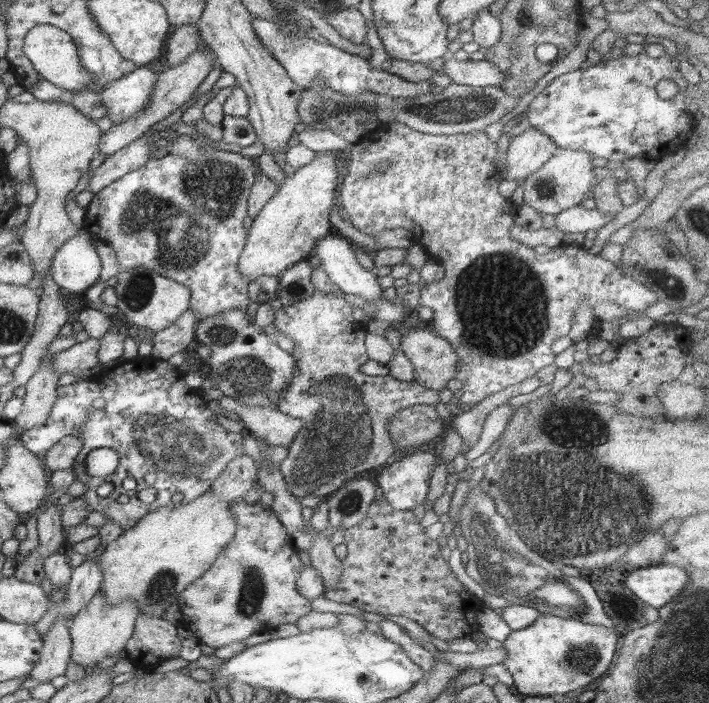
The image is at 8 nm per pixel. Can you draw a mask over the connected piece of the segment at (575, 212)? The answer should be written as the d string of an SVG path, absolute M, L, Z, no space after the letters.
M580 204L556 215L555 227L564 233L582 234L588 230L598 231L615 218L616 214L605 214L595 209L585 209Z

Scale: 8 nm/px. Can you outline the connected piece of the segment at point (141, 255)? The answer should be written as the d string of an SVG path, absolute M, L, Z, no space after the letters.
M198 132L196 138L178 135L175 140L171 140L169 155L150 157L142 168L93 194L92 201L85 208L82 227L93 238L106 242L115 250L121 272L144 267L188 288L192 294L190 309L198 320L236 309L244 311L249 319L246 313L252 303L248 296L249 281L238 272L237 264L247 241L247 232L242 222L249 216L247 200L257 173L260 172L258 162L240 153L207 146L205 142L208 142L208 137Z

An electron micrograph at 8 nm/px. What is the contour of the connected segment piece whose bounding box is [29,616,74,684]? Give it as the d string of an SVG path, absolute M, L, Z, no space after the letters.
M74 616L59 618L52 629L43 636L44 648L40 658L29 672L32 680L38 680L39 684L52 680L66 672L71 661L72 639L70 639L70 620Z

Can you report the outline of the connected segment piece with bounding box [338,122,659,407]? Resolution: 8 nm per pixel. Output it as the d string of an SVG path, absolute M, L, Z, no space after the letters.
M388 122L388 123L382 123L380 124L375 130L369 131L368 133L365 133L362 136L362 139L358 143L354 143L354 146L352 146L352 150L347 153L350 155L350 165L348 166L348 170L345 174L342 175L342 178L340 179L339 184L339 192L340 197L339 200L342 202L344 206L344 210L346 210L346 214L348 214L348 218L351 221L350 224L352 224L355 228L357 228L360 232L363 232L364 234L378 234L379 232L382 232L383 230L392 230L394 228L405 228L406 230L409 230L413 234L413 238L416 240L416 242L419 245L422 245L431 256L431 259L434 261L437 261L444 267L444 278L441 278L439 281L436 281L435 283L428 283L421 287L420 290L420 300L419 304L420 307L428 307L432 308L433 310L433 319L430 320L430 323L428 324L432 330L434 330L438 336L441 336L444 338L444 340L447 340L456 351L457 357L459 358L459 364L458 364L458 370L455 372L454 378L456 380L460 380L462 382L462 388L459 392L459 402L458 404L462 407L465 404L472 404L477 405L481 400L484 400L484 397L490 396L492 394L496 394L497 392L500 392L501 390L504 390L508 388L509 386L512 386L514 384L518 384L519 382L522 382L524 379L532 378L536 373L541 369L544 368L544 366L550 366L554 362L554 358L556 358L556 353L552 351L552 344L558 340L558 338L562 338L562 336L568 336L568 330L570 330L570 326L572 326L572 320L574 320L574 314L576 314L576 311L580 309L580 305L587 301L587 303L590 303L590 301L593 303L593 305L596 305L597 303L604 303L604 301L607 301L607 303L613 303L615 304L615 311L617 310L620 313L619 318L616 318L615 320L609 320L609 321L615 321L615 324L622 325L624 324L628 319L628 316L624 315L625 310L632 310L636 312L642 312L646 311L646 309L650 308L652 305L656 304L658 302L658 295L655 292L652 292L647 286L644 286L643 284L640 284L639 282L636 282L635 280L632 280L629 276L626 276L623 274L623 272L618 268L616 265L613 264L613 262L607 261L605 258L602 258L599 254L594 255L590 254L584 249L583 247L578 248L578 245L568 245L568 248L564 248L563 244L554 247L550 249L550 251L546 254L539 255L534 252L533 248L528 247L525 244L520 243L516 239L512 239L510 237L509 229L514 226L515 223L515 211L517 210L517 207L514 203L512 203L511 200L502 197L500 195L500 192L498 191L498 185L500 184L502 180L501 173L496 170L495 168L495 158L497 156L497 144L496 140L490 140L488 138L488 135L485 133L484 130L481 130L480 132L464 132L460 134L454 134L454 135L433 135L433 134L424 134L421 132L418 132L417 130L412 130L409 126L406 126L405 124L398 123L398 122Z

